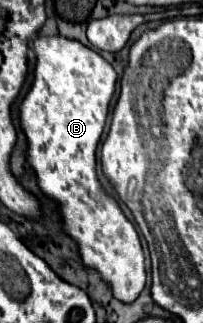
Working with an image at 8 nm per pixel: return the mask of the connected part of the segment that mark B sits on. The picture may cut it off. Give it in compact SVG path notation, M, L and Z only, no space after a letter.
M37 36L33 40L35 70L29 92L19 104L19 124L27 136L25 160L37 176L39 190L53 202L57 202L63 232L77 242L79 258L85 268L99 272L101 280L111 288L113 298L119 302L133 302L145 288L145 256L135 226L125 218L119 204L107 196L97 180L95 170L95 146L101 140L103 126L109 112L109 100L115 94L117 74L113 66L103 60L95 50L83 46L77 40L63 36Z

